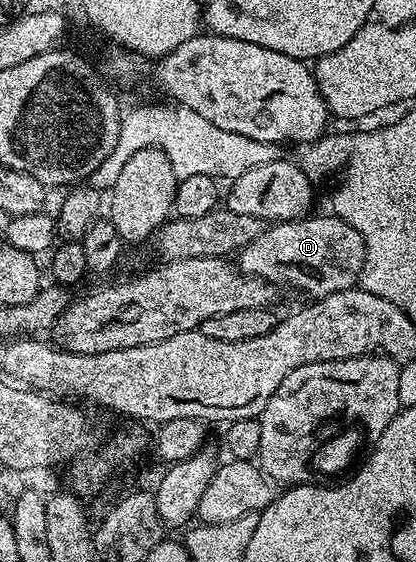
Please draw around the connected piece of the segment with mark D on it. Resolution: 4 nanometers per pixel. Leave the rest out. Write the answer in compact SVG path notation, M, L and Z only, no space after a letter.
M333 215L314 216L271 224L264 235L260 235L260 239L248 243L248 247L237 254L238 268L247 277L258 277L275 287L291 285L294 289L303 289L310 299L355 288L359 284L366 258L366 243L360 231Z

